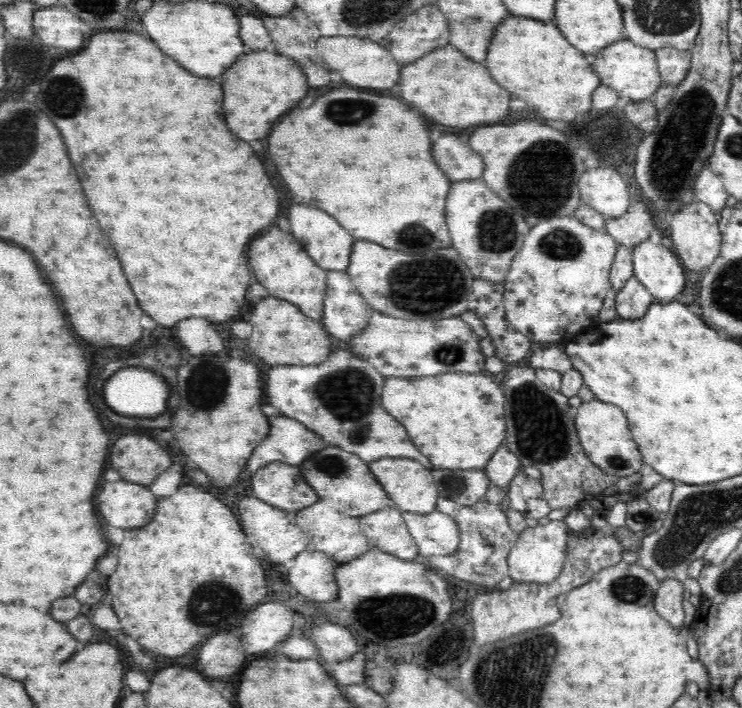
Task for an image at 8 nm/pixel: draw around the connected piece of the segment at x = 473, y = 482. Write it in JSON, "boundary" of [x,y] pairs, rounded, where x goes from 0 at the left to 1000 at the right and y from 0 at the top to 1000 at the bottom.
{"boundary":[[[585,661],[580,667],[588,679],[592,701],[624,715],[636,715],[646,706],[655,705],[652,698],[662,685],[651,664],[606,665]]]}

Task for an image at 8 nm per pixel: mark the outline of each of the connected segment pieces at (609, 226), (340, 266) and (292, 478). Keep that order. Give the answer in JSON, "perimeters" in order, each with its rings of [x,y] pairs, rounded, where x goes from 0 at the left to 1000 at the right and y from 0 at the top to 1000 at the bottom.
{"perimeters":[[[[857,285],[836,305],[818,306],[814,325],[833,346],[854,350],[876,338],[879,322],[883,319],[873,288]]],[[[396,288],[388,297],[388,311],[396,338],[399,338],[415,362],[431,377],[441,383],[466,383],[469,379],[473,350],[477,336],[439,299],[412,291],[412,288]]],[[[361,655],[337,674],[340,698],[385,723],[402,723],[434,708],[406,668],[404,661],[395,657]]]]}

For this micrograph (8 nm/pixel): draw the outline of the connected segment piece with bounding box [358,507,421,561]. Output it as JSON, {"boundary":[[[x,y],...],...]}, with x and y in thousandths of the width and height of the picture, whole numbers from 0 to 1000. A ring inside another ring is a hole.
{"boundary":[[[522,716],[493,725],[482,736],[495,766],[509,771],[515,780],[523,780],[542,791],[566,791],[559,763],[554,760],[547,739],[540,732],[540,722],[535,718]]]}

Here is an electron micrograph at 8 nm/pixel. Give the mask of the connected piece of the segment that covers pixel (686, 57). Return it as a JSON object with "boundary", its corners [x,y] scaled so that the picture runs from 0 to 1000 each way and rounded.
{"boundary":[[[906,66],[885,68],[881,72],[892,116],[914,121],[927,105],[931,89],[930,72],[918,72]]]}

